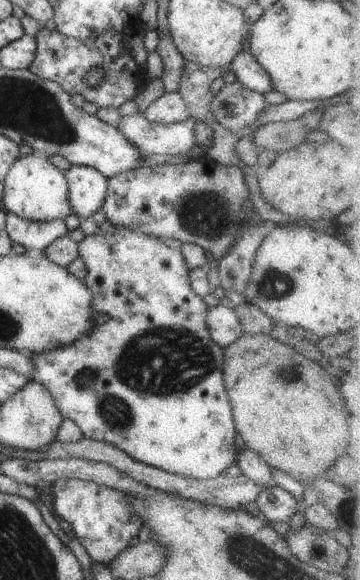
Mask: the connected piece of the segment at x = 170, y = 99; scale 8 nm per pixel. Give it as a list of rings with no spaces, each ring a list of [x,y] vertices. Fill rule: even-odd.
[[[178,91],[165,92],[153,101],[142,115],[152,124],[172,124],[190,118],[188,106]]]

